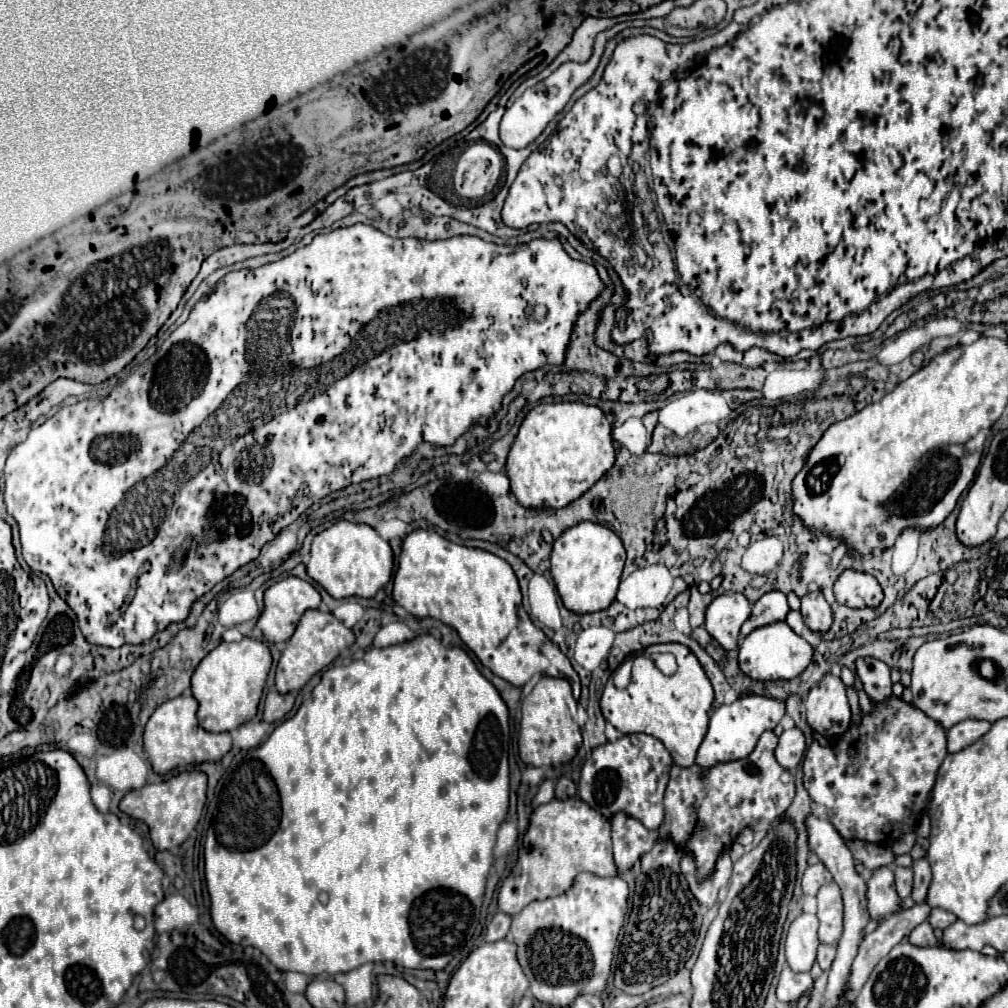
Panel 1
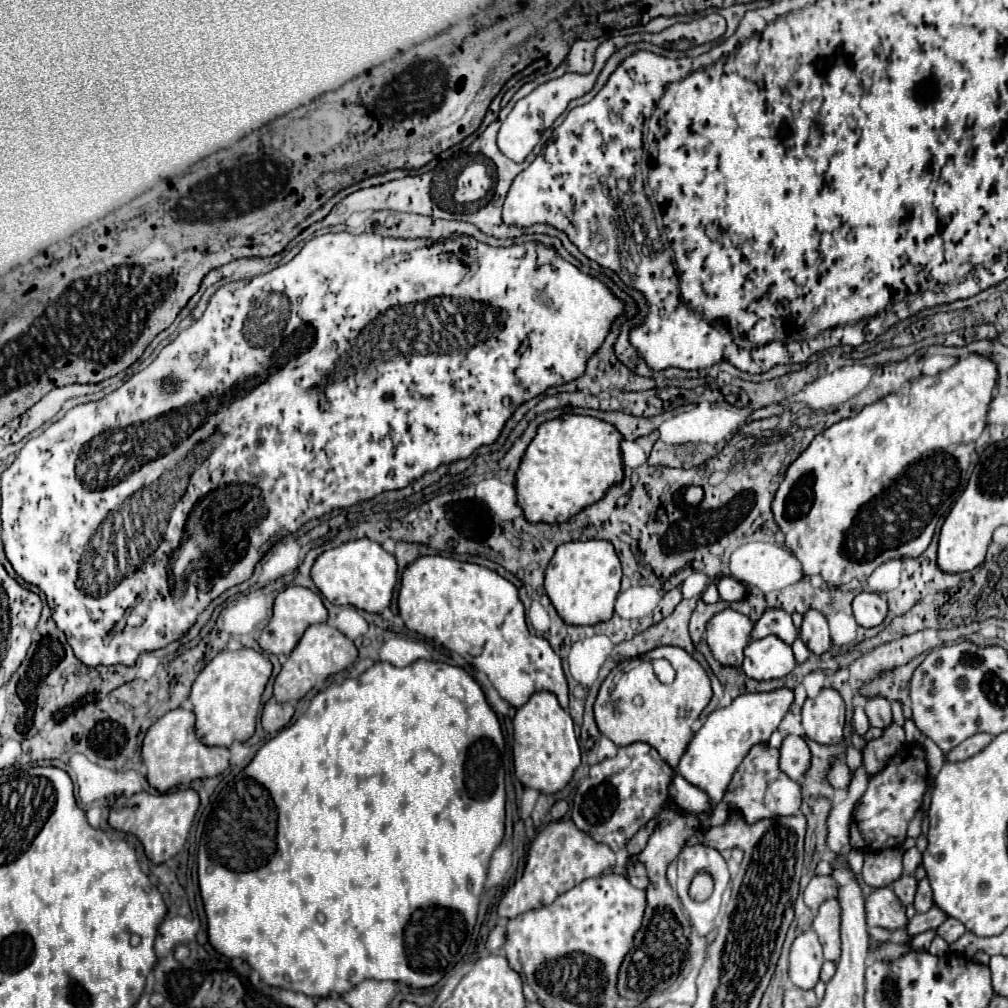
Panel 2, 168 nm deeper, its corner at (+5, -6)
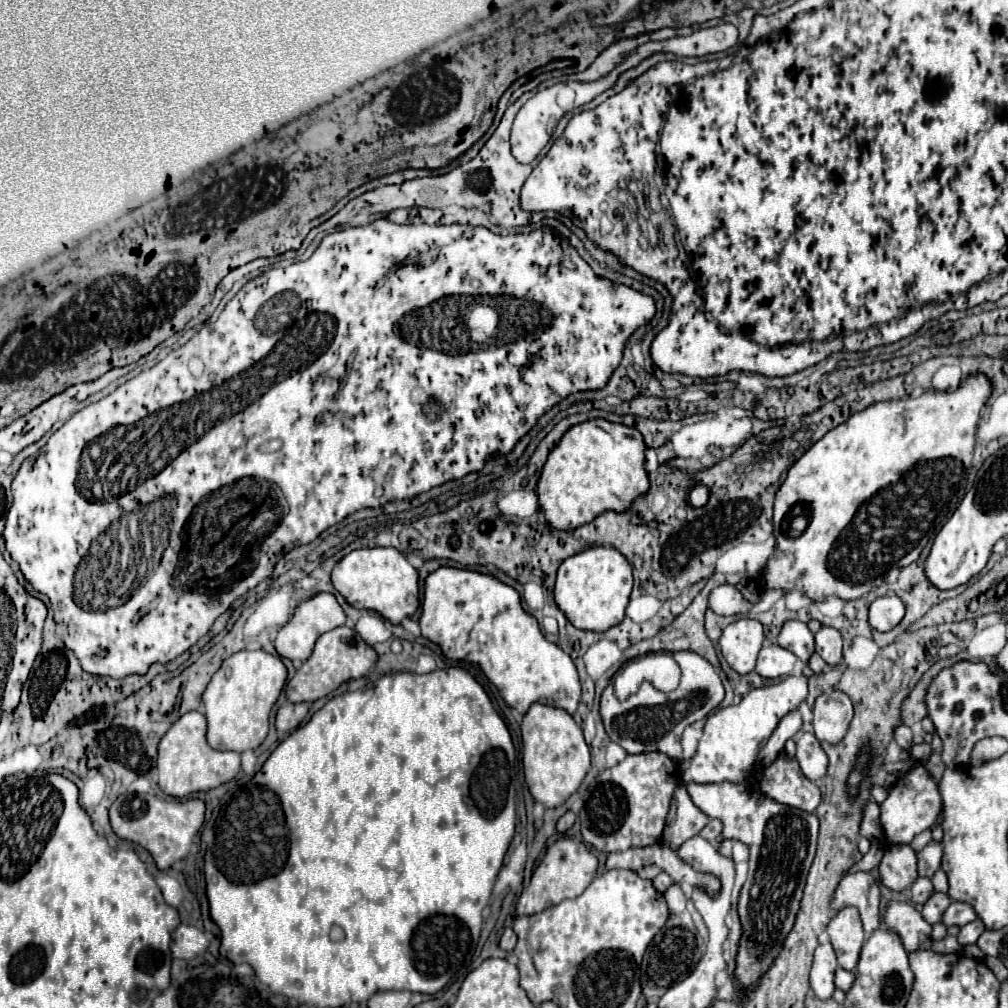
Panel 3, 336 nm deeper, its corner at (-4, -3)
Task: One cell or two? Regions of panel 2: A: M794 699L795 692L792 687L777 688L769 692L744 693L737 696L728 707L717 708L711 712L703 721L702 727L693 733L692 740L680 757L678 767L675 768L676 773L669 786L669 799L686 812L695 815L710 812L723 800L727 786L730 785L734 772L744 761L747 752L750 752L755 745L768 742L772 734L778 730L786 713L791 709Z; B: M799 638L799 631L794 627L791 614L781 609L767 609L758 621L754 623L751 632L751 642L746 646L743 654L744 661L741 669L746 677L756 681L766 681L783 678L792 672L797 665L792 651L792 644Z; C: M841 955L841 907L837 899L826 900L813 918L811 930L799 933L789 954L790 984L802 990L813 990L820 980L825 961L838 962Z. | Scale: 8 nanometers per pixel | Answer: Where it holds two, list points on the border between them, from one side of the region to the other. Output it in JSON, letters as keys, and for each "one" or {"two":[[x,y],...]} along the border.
{"A":{"two":[[676,772],[699,787],[709,798],[712,807]]},"B":{"two":[[751,640],[760,639],[766,635],[776,635],[791,647]]},"C":{"two":[[812,928],[819,939],[825,960]]}}

